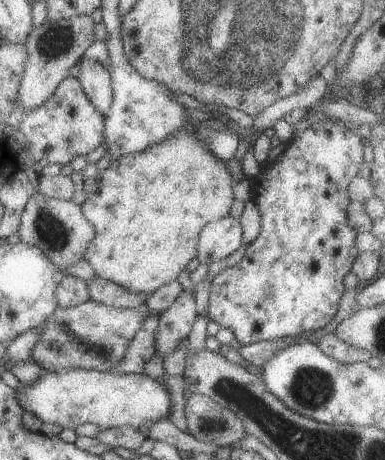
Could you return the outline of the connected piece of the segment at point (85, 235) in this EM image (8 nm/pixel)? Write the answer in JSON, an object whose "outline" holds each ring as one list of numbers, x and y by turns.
{"outline":[[35,191,29,199,19,225,20,242,40,248,41,252,59,270,65,270,75,261,84,259,87,247,96,235,95,227,85,218,82,205,72,200,56,199]]}

